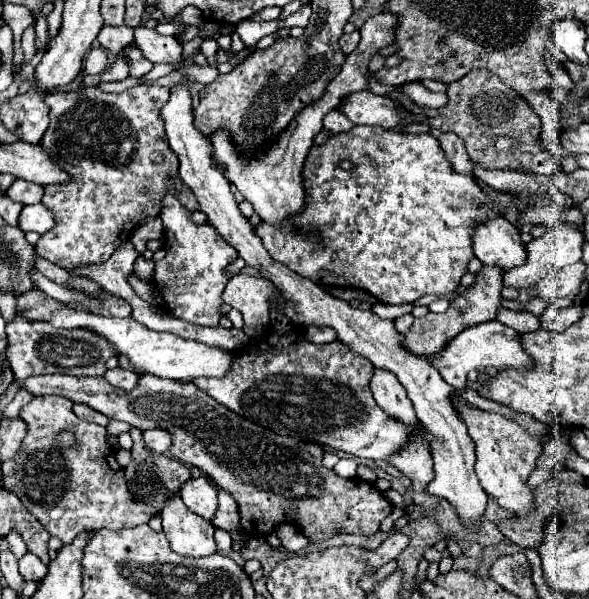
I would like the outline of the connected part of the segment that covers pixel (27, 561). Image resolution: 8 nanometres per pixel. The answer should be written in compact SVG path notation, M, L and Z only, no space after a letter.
M27 552L21 560L19 560L19 572L25 580L43 580L49 572L49 566L43 564L35 554Z

